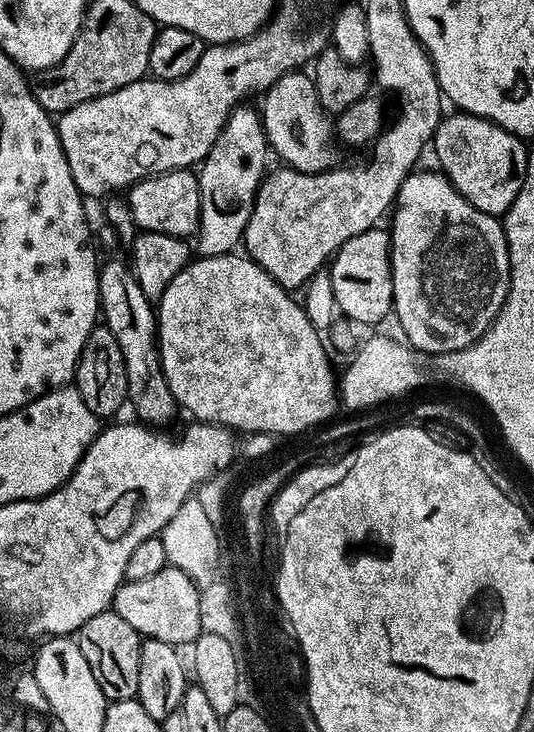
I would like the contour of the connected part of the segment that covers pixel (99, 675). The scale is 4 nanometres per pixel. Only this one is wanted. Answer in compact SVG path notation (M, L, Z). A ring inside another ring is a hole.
M106 611L102 614L94 614L90 622L86 622L75 633L76 645L86 657L86 663L90 665L90 671L98 686L102 686L102 694L111 702L113 700L131 700L138 690L138 658L140 657L140 645L142 637L130 622L118 618L114 611Z

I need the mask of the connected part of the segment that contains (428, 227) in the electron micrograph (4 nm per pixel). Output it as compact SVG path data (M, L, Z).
M433 170L433 172L420 171L413 171L402 182L402 186L396 195L394 211L390 216L390 221L392 220L390 235L392 238L392 281L394 282L394 298L392 302L394 305L394 316L395 319L400 319L400 328L404 331L405 336L403 336L403 339L417 353L436 352L435 354L447 354L457 352L463 348L469 348L475 340L482 338L482 334L486 334L486 330L494 322L496 315L502 310L502 306L506 302L506 294L510 290L510 254L506 246L506 234L504 233L503 223L497 217L470 206L470 202L466 202L466 198L462 198L462 194L458 194L458 190L450 183L443 172L439 170Z

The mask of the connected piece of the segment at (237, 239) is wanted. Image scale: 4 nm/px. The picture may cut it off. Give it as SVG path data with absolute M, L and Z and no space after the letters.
M244 107L233 108L208 157L198 168L200 226L194 233L194 248L200 256L227 256L241 247L260 184L270 168L270 149L261 113Z

